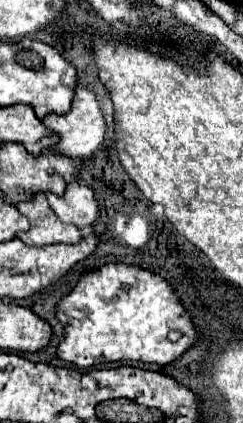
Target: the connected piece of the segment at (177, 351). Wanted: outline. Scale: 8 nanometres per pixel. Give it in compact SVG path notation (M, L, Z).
M105 264L99 270L85 274L75 290L59 302L57 318L65 326L65 340L57 346L57 356L81 368L93 368L95 364L119 360L141 360L163 366L177 360L201 338L201 332L195 328L173 286L159 274L129 264Z

